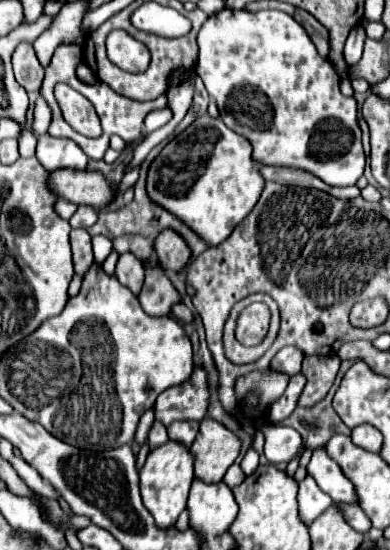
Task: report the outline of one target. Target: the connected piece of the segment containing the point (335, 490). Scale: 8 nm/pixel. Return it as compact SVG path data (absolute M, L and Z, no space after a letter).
M317 448L313 452L307 472L317 480L319 488L333 498L333 502L357 504L357 492L353 490L353 484L345 478L339 464L325 454L325 448Z

